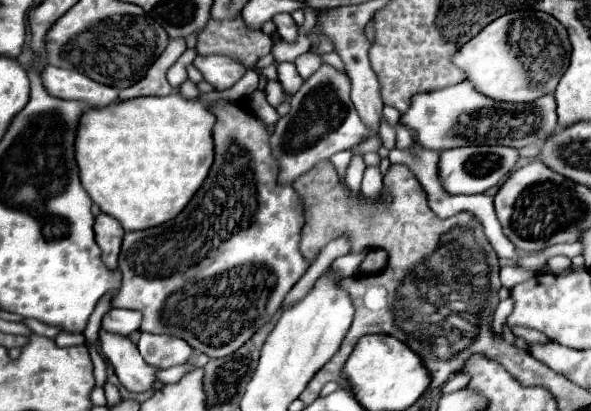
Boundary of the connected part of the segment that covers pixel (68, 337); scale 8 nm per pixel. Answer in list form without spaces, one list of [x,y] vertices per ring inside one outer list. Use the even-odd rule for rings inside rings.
[[[58,333],[56,335],[56,345],[58,347],[70,347],[70,345],[82,345],[84,343],[84,335],[76,335],[76,333]]]

